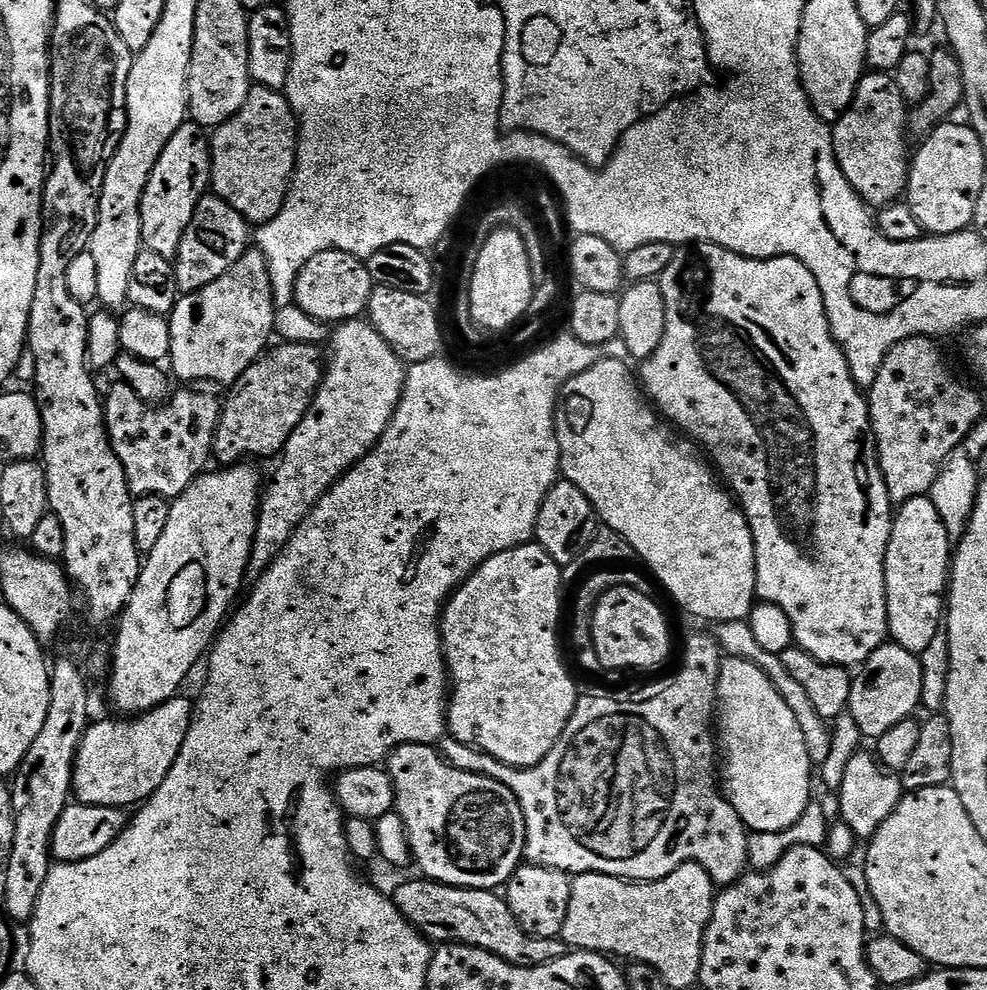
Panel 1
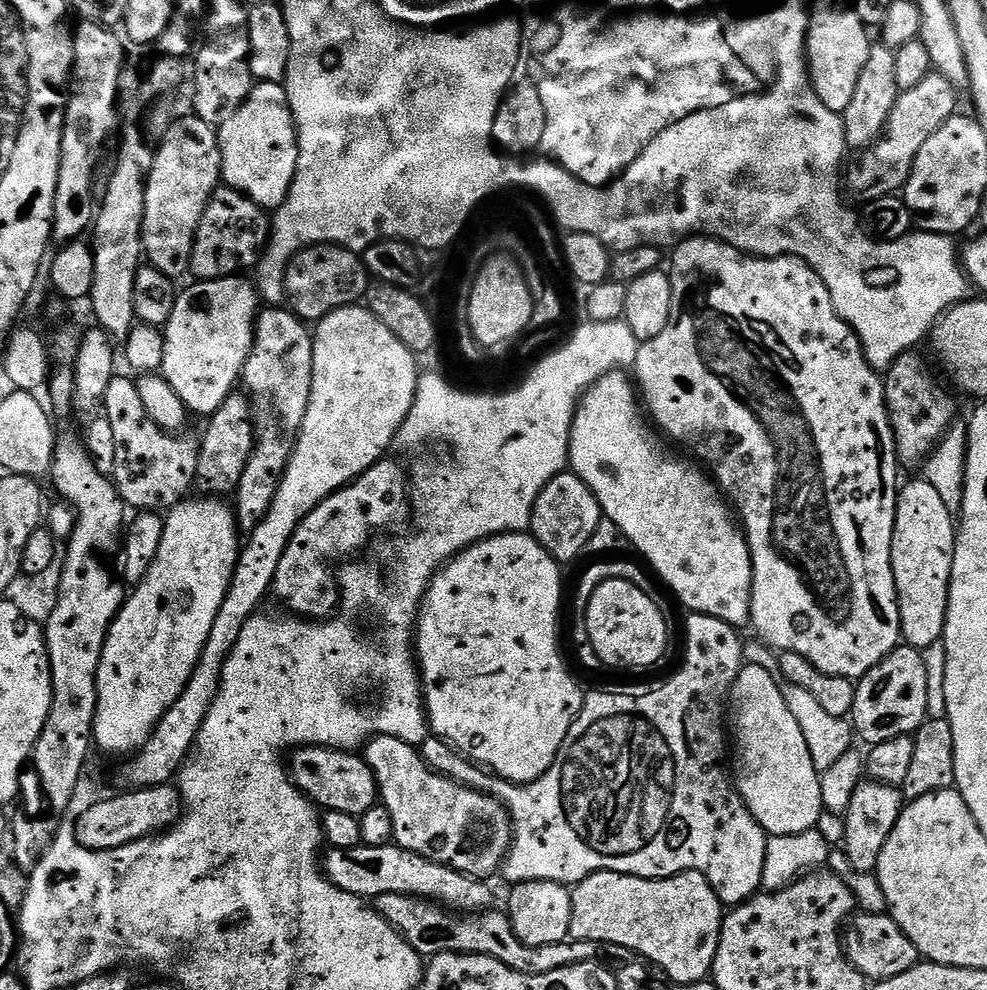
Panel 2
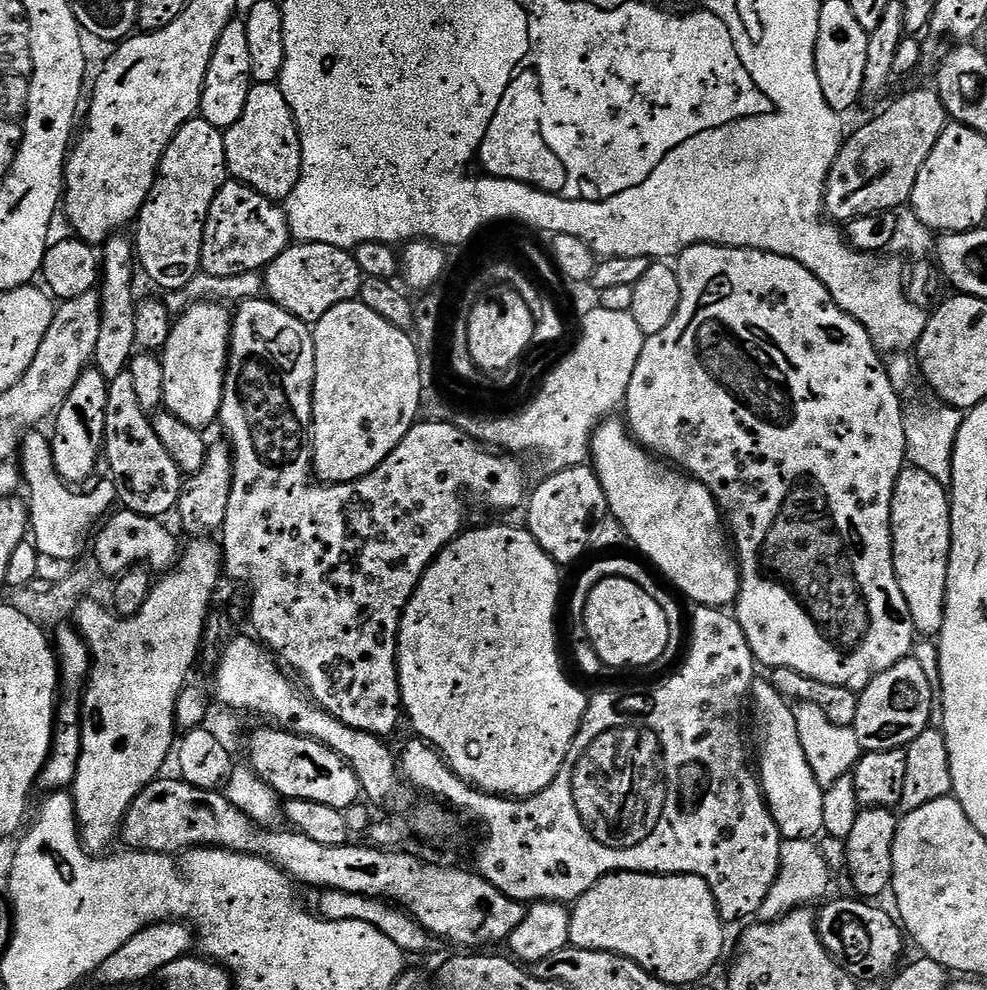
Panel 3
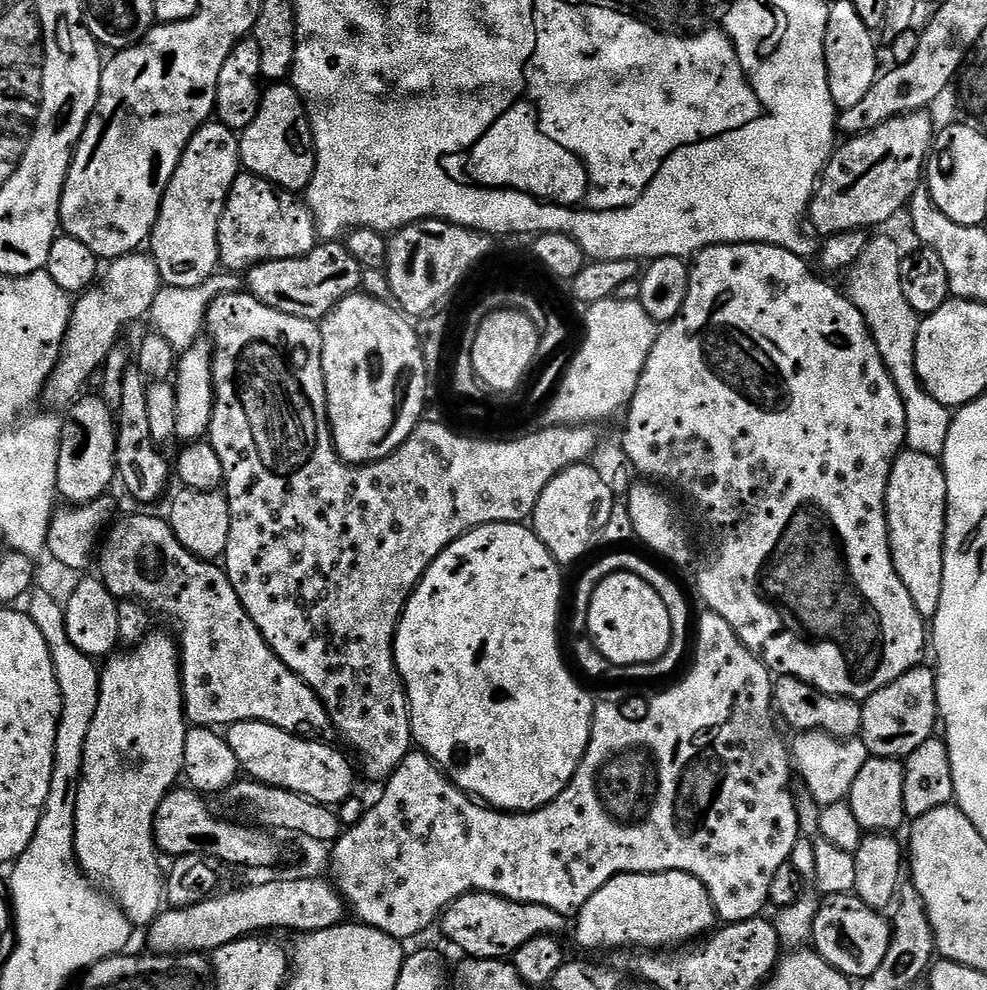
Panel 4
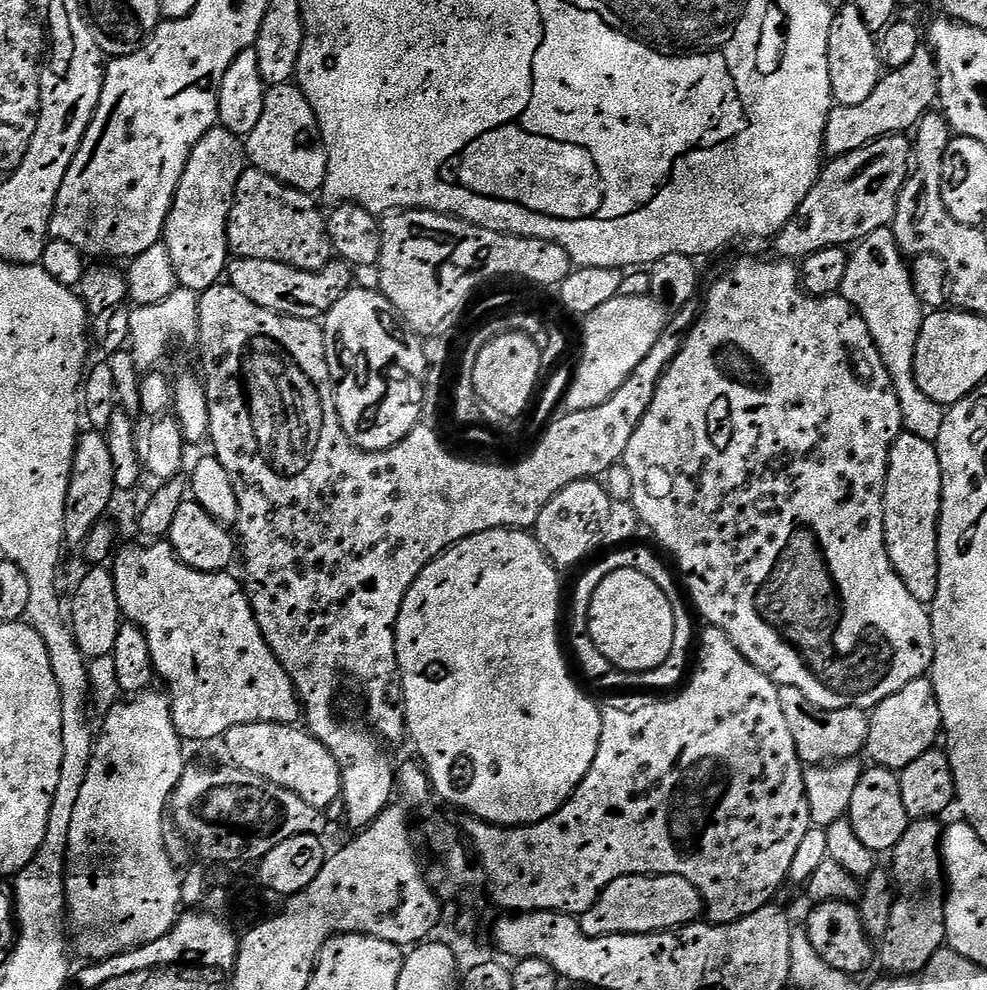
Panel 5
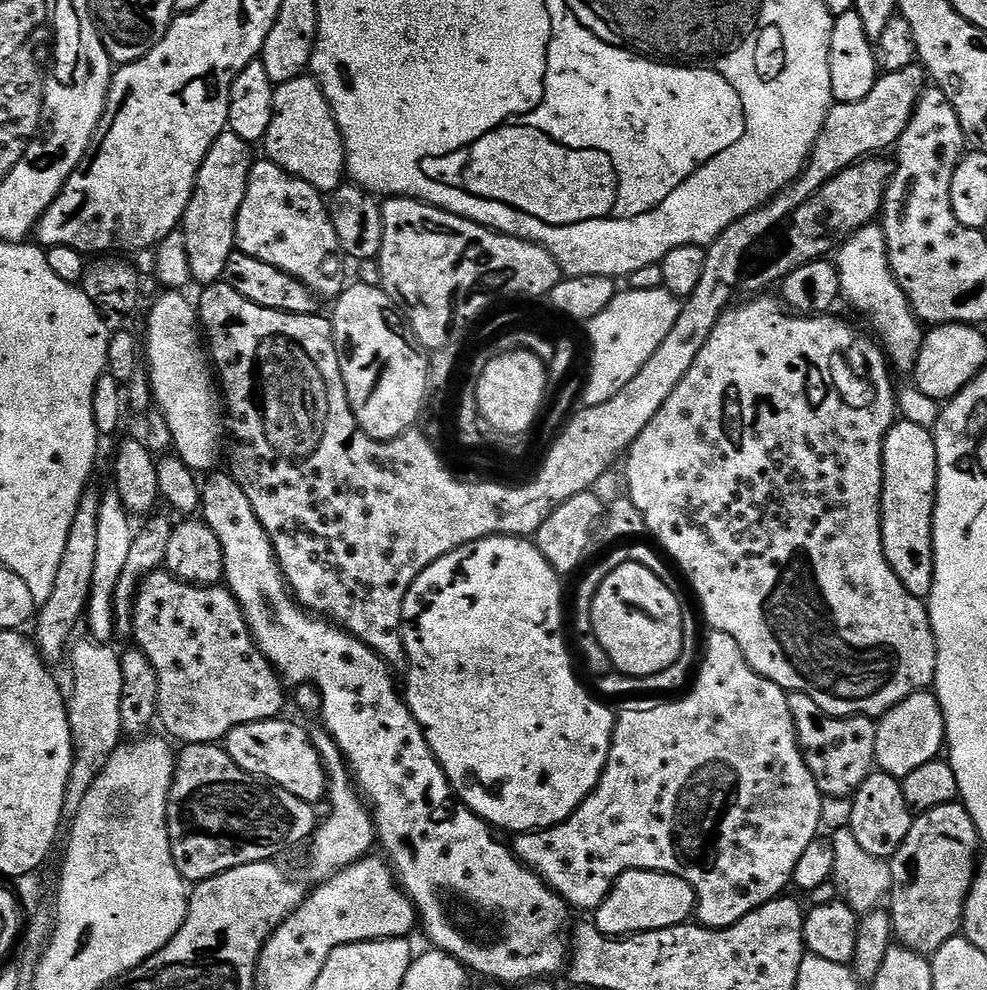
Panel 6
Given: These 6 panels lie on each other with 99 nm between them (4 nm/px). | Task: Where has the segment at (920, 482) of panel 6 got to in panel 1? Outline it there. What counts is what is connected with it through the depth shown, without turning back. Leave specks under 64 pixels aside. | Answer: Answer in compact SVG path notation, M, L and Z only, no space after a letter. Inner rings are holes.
M931 495L910 498L895 509L890 542L886 546L884 577L888 634L898 646L922 653L930 646L934 634L942 631L953 556L953 541L948 539L938 510L934 510Z

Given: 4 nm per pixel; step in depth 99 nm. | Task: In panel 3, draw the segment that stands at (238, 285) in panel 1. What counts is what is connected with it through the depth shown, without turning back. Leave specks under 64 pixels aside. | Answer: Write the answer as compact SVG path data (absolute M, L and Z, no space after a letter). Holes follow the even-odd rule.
M213 301L189 305L175 319L167 346L162 350L165 409L198 431L206 430L219 419L234 319L227 308L227 305Z

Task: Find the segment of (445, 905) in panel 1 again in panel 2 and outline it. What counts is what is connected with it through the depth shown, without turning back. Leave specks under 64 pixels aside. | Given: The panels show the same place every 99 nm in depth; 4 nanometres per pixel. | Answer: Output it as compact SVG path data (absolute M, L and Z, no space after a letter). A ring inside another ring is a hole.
M382 894L375 897L376 912L400 935L411 948L422 958L431 958L438 954L462 954L463 956L489 956L518 974L550 974L554 970L569 968L587 960L596 960L597 945L589 940L554 942L553 945L531 948L519 940L514 926L503 911L489 910L483 914L457 914L430 900L419 900L416 896L402 894Z

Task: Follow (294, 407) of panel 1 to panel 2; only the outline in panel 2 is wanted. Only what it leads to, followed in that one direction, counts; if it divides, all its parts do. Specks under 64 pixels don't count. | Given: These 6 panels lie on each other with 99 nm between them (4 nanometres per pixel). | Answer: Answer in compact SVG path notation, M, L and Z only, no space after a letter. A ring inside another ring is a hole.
M231 394L222 402L218 409L211 416L207 417L204 428L204 437L198 440L198 466L196 467L196 483L197 489L201 488L201 493L207 494L212 498L224 498L235 493L236 487L240 484L242 474L246 470L246 462L252 453L252 445L254 443L254 433L252 431L252 422L250 416L250 404L243 395Z

